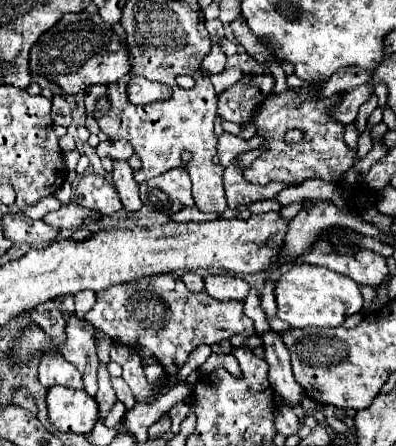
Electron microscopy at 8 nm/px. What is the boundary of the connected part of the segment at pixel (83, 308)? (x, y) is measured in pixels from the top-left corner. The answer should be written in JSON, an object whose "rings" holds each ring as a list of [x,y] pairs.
{"rings":[[[83,290],[74,295],[75,315],[78,318],[84,318],[96,302],[96,293],[92,290]]]}

